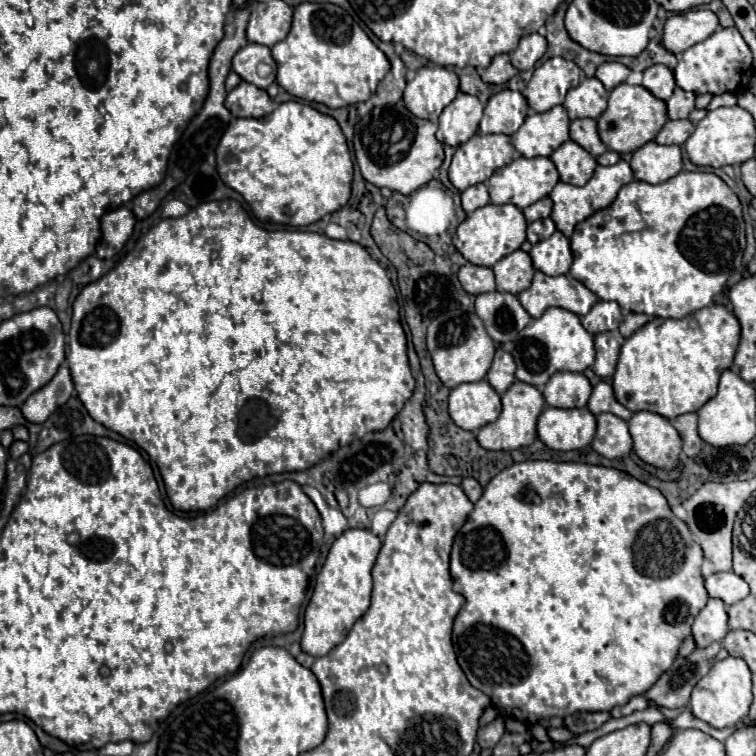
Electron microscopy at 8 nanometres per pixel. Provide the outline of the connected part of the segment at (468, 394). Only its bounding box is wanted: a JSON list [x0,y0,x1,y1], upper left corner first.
[448,381,500,429]

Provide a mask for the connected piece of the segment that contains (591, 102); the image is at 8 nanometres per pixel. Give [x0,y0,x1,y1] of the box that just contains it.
[564,77,608,119]

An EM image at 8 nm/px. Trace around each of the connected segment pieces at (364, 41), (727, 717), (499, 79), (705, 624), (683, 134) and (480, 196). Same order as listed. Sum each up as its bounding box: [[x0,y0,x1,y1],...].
[[272,3,390,109],[690,657,752,729],[480,55,518,85],[692,599,728,649],[656,119,694,145],[462,183,490,213]]

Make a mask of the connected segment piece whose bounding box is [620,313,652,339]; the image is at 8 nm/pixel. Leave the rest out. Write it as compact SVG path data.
M628 313L626 317L624 317L624 321L620 323L620 335L624 337L624 339L628 339L636 329L640 329L642 325L646 325L648 321L650 321L652 317L650 315L638 315L638 313Z

